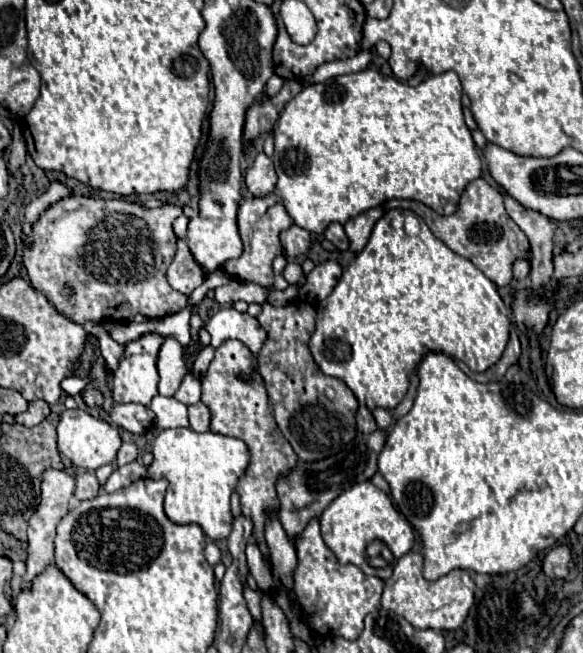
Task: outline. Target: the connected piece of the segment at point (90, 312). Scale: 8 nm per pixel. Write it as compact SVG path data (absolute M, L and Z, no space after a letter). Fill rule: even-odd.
M62 198L46 208L46 212L32 224L32 240L22 246L22 262L28 270L30 284L44 292L56 304L64 316L84 324L86 320L114 320L124 322L134 314L146 318L162 318L180 312L188 304L188 296L176 292L166 282L166 270L176 252L176 236L172 222L182 214L182 206L166 204L162 208L146 208L128 200L104 200L104 198ZM64 284L70 284L72 296L66 296Z

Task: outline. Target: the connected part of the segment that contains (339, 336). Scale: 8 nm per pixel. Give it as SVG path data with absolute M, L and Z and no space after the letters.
M402 208L388 210L388 212L376 222L376 226L374 226L374 230L372 230L372 236L370 236L370 240L368 240L368 244L364 246L364 250L362 250L362 252L356 256L356 260L344 270L344 274L340 276L340 280L338 280L338 284L334 286L332 294L330 294L326 300L320 302L320 306L318 306L318 316L316 316L316 330L314 330L314 334L312 334L312 338L310 338L310 352L312 352L314 360L316 360L316 364L320 366L320 370L322 370L326 376L332 376L332 378L342 380L342 382L354 392L354 396L358 398L358 402L366 404L370 410L374 410L374 408L394 410L394 408L400 404L400 400L402 400L402 398L406 396L406 392L408 392L410 376L412 376L416 364L422 360L422 356L424 356L426 352L430 352L430 350L444 352L444 354L448 354L448 356L452 356L452 358L456 358L456 360L462 360L472 372L484 372L484 370L488 370L490 366L494 366L494 364L500 360L500 356L502 356L502 352L504 352L504 348L506 348L506 342L509 340L509 313L511 310L500 297L496 284L490 282L470 260L466 260L464 256L452 252L442 240L438 240L436 236L432 236L432 232L428 230L428 226L426 226L426 222L424 222L422 218L418 218L418 220L420 220L420 228L422 228L420 234L418 234L418 236L408 236L408 234L404 232L404 218L406 218L406 214L408 214L408 210L402 210Z

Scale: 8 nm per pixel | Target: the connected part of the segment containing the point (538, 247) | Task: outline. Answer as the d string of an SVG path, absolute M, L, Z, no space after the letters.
M504 196L506 212L508 216L520 226L520 230L528 236L532 244L532 272L530 272L530 286L536 292L542 292L548 288L550 278L554 274L552 264L552 234L554 234L554 222L546 216L540 216L540 212L526 210L524 206L516 204L512 196Z

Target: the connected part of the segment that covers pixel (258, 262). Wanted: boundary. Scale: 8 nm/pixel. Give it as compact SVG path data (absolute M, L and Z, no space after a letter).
M268 194L266 198L246 198L240 202L238 208L238 228L240 228L240 238L244 242L244 252L236 260L228 260L224 264L224 272L228 272L232 278L244 280L244 282L256 282L262 286L272 286L274 280L274 270L272 270L272 260L274 256L282 254L282 244L280 244L280 232L290 228L294 220L286 212L280 196Z

